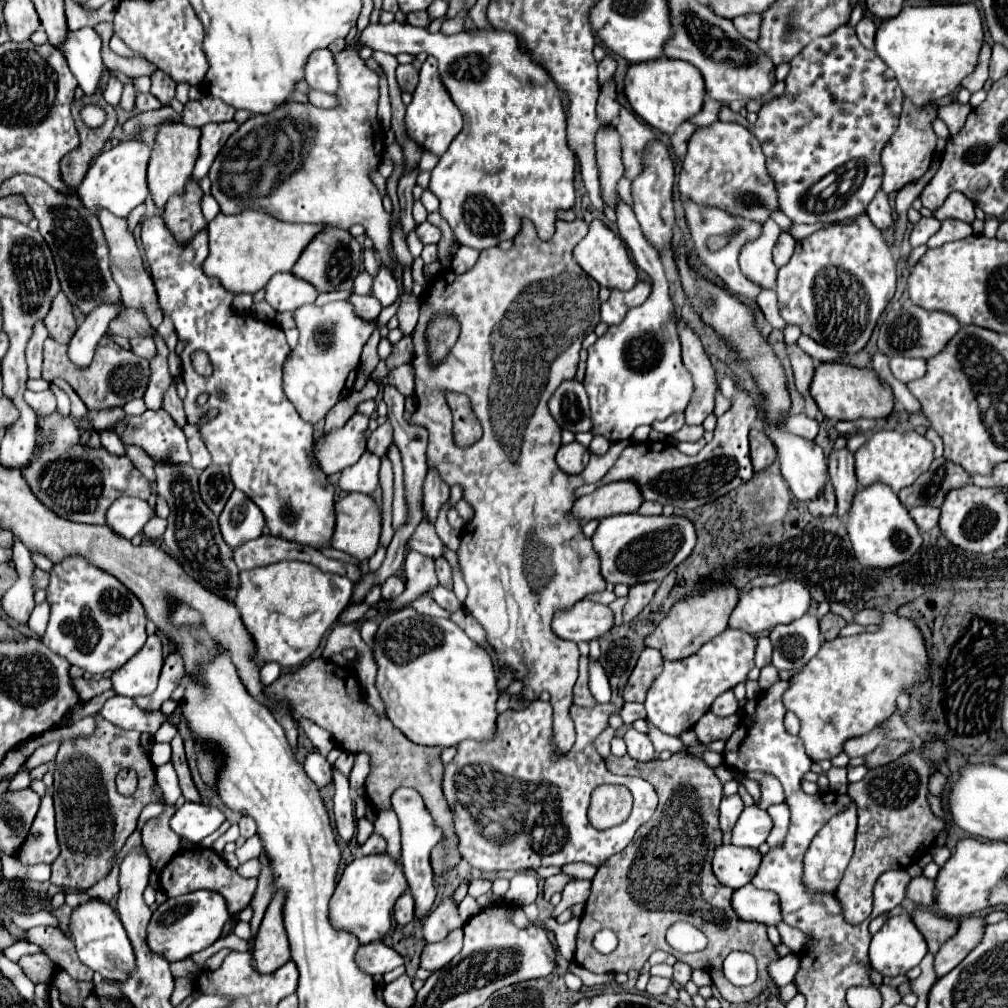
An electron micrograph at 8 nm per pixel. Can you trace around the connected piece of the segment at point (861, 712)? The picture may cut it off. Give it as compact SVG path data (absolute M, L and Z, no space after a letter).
M889 612L881 616L877 632L861 632L825 642L815 660L791 678L783 702L801 720L799 738L805 744L807 756L811 760L831 760L843 752L849 738L869 734L885 722L895 712L899 694L911 694L929 676L929 658L919 626L909 618Z

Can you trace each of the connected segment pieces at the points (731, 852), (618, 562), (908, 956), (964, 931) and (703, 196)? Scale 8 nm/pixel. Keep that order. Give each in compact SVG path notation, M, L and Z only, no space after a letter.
M721 844L715 848L713 872L721 884L737 890L753 880L761 864L761 852L755 848L739 848L733 844Z
M619 514L603 518L593 532L591 542L599 556L601 576L605 578L605 582L633 586L639 582L663 580L691 554L697 542L697 534L693 524L685 516Z
M909 914L891 916L873 936L869 958L881 976L899 976L919 966L927 954L927 942Z
M971 916L961 920L959 932L951 940L947 940L939 950L939 954L935 956L937 976L945 976L947 972L951 972L951 968L955 968L955 964L959 964L963 956L967 956L967 952L975 948L975 944L979 944L985 926L987 922L981 916Z
M715 122L699 128L689 140L689 150L679 172L681 196L707 208L721 208L731 216L741 216L763 224L771 212L779 210L775 182L765 168L759 140L741 124Z

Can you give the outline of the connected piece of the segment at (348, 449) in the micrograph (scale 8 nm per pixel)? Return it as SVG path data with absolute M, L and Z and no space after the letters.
M355 414L347 420L345 426L335 428L313 442L313 456L327 476L341 472L361 458L367 444L367 424L369 416Z

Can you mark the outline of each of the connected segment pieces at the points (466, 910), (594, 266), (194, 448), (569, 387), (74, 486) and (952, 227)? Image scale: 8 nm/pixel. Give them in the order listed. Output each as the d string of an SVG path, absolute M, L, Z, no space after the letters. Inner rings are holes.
M467 894L467 896L463 898L463 902L459 904L459 914L461 914L463 920L469 920L469 918L475 916L479 910L481 910L481 908L479 908L477 900L475 900L473 896L469 896L469 894Z
M593 220L589 224L589 234L575 246L573 250L575 260L579 262L579 266L591 276L595 278L601 286L605 288L617 288L617 290L631 290L637 282L637 268L629 258L627 246L623 244L623 240L601 220Z
M187 424L185 428L185 436L187 436L187 442L189 442L189 452L191 452L191 464L197 468L197 470L205 470L209 464L211 464L211 454L209 450L205 448L203 440L199 438L199 432L195 426Z
M575 378L559 384L559 388L549 400L549 410L563 430L571 430L573 434L591 430L587 392L585 392L585 386Z
M57 410L47 418L37 420L41 442L33 452L27 468L21 468L31 492L57 516L83 524L105 524L105 512L119 496L149 498L147 478L133 466L127 456L115 456L101 448L89 448L81 444L81 434L71 416L63 416ZM53 434L53 440L49 440Z
M945 220L945 222L941 224L941 230L929 238L927 246L929 246L929 248L939 248L939 246L943 246L943 244L947 244L947 242L963 240L963 238L967 238L967 236L971 236L971 234L973 234L971 224L961 222L961 220Z

